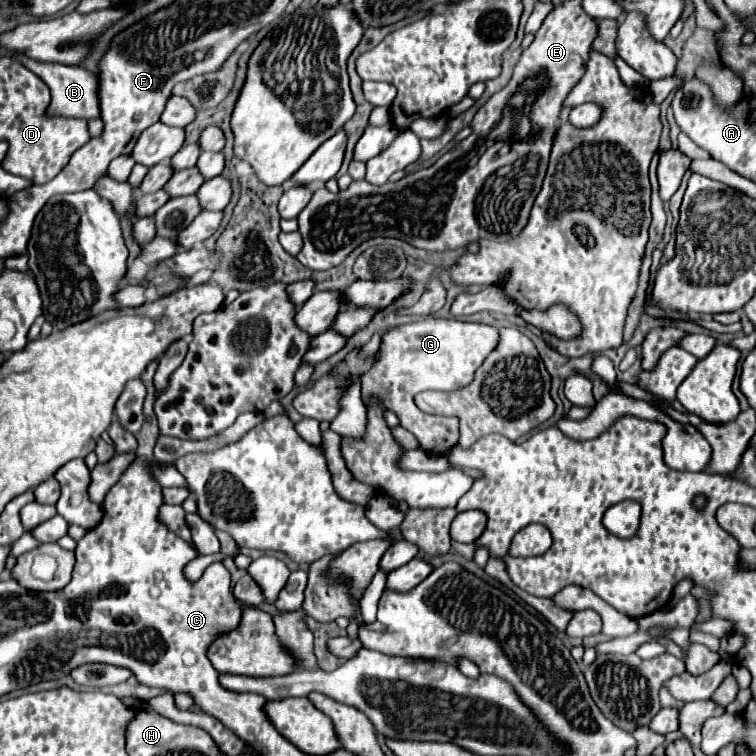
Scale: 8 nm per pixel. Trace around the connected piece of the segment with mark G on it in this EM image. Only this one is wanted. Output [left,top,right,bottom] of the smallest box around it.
[361,317,499,453]

